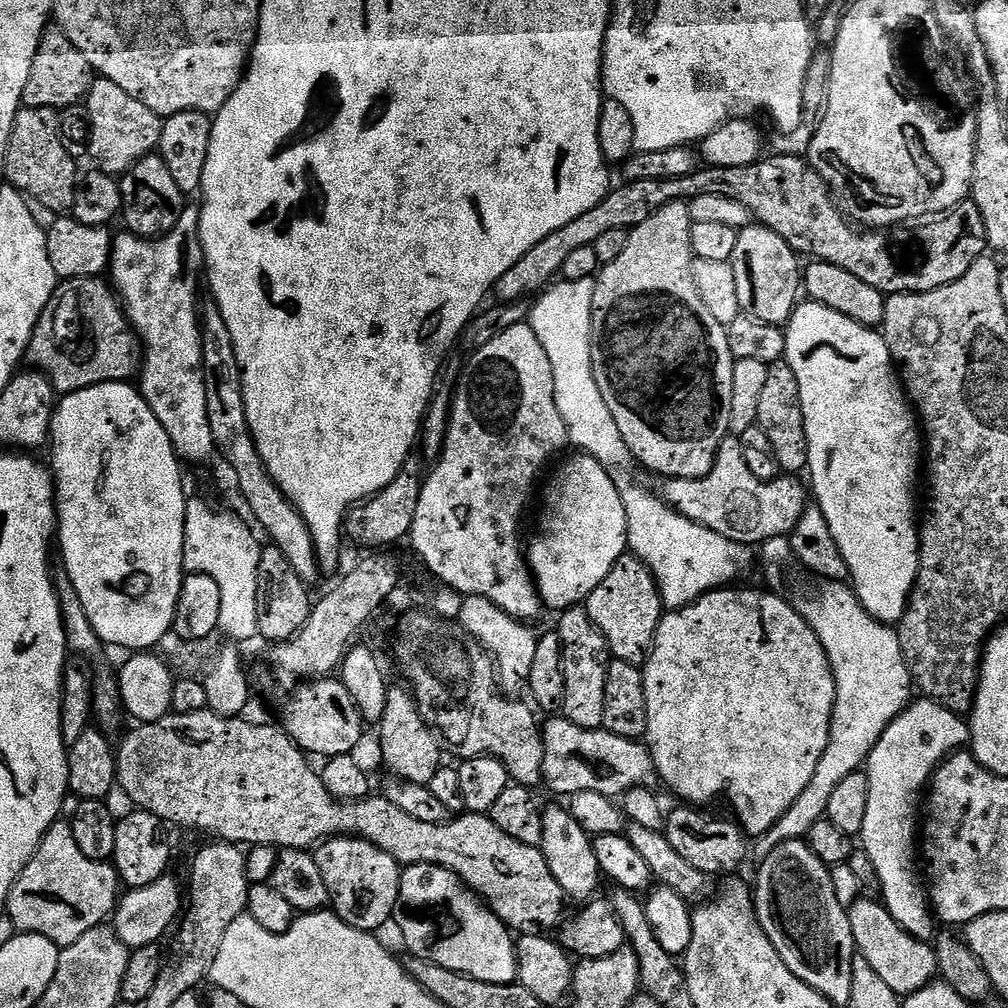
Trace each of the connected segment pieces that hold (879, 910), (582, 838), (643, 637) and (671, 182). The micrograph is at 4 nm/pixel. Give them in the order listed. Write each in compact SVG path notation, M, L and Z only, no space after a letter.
M861 898L847 910L850 934L854 934L858 955L870 962L874 974L878 974L878 978L882 978L897 996L903 998L914 994L937 979L935 947L929 941L902 930L880 900Z
M563 803L552 804L542 811L542 842L540 853L546 858L546 866L550 866L550 874L562 886L565 897L569 901L587 902L597 895L596 887L602 884L598 857L594 855L593 837L575 820Z
M626 554L614 562L610 574L594 586L588 595L586 607L590 614L590 622L602 630L602 638L606 638L608 650L613 657L622 662L645 665L656 641L656 631L660 618L666 609L660 598L660 591L652 572L631 554Z
M803 155L770 156L750 166L718 166L717 168L701 166L694 174L686 174L686 178L624 182L621 183L621 188L613 187L608 195L602 198L602 202L594 206L594 210L586 210L582 218L574 218L574 222L566 222L562 230L554 230L554 234L542 238L538 246L526 250L526 254L522 254L522 258L518 258L518 262L514 262L514 266L510 266L506 274L502 274L502 278L496 283L494 296L497 296L504 304L527 301L529 299L527 296L535 297L543 293L560 276L566 257L574 250L578 250L578 246L592 246L594 242L598 242L601 234L606 234L609 230L631 230L642 226L642 222L646 222L650 214L658 214L662 206L675 200L687 202L694 198L702 198L702 194L734 198L734 202L742 202L742 206L746 206L759 223L765 228L774 230L774 234L781 236L801 257L842 266L842 270L850 270L850 274L862 278L862 282L874 286L874 290L885 294L929 292L938 290L950 282L958 282L958 278L962 278L962 274L966 274L966 270L970 270L970 266L974 266L974 262L978 262L978 258L989 251L986 222L982 222L982 210L978 210L978 206L970 198L962 201L957 208L952 208L939 218L925 223L928 225L918 229L916 233L904 232L908 230L893 232L861 230L853 226L848 217L837 208L828 183L812 169L812 165Z

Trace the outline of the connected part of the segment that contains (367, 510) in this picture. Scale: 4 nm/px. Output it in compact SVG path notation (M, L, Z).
M410 458L405 462L403 470L378 494L369 496L367 500L349 508L348 515L344 517L343 535L348 536L356 544L368 548L364 550L388 550L391 544L399 540L409 539L412 527L414 526L414 514L418 514L418 498L422 494L422 486L425 477L420 476L421 461Z

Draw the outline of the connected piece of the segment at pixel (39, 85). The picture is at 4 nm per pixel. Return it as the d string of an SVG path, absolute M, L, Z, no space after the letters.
M55 26L45 28L34 54L34 66L30 66L30 78L26 78L26 90L22 101L25 108L54 108L63 110L77 107L87 97L94 79L90 62L62 30Z

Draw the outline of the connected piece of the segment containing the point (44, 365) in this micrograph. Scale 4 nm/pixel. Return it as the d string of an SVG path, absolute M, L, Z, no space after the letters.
M99 276L70 278L60 280L50 302L46 302L46 310L42 310L38 326L34 326L26 360L27 363L32 363L29 365L35 371L41 372L51 382L57 393L67 394L99 384L122 384L131 381L142 367L142 345L140 337L128 321L120 297L107 279Z

